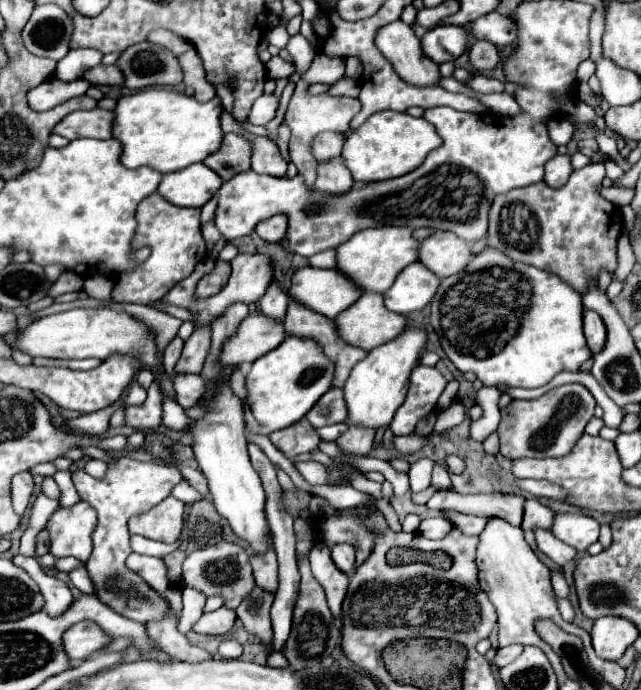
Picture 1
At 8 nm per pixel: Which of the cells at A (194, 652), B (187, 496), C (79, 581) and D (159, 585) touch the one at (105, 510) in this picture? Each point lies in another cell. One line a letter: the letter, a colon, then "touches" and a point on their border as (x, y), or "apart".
A: touches (158, 618)
B: touches (175, 485)
C: touches (91, 580)
D: touches (141, 577)

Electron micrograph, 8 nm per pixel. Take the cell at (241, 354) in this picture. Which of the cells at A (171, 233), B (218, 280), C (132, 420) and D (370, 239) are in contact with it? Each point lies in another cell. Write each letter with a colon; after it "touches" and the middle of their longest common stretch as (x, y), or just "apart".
A: apart
B: apart
C: apart
D: apart

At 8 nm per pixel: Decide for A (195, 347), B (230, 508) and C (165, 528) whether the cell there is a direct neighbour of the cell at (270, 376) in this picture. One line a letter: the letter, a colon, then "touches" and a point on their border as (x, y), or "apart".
A: apart
B: touches (244, 419)
C: apart

